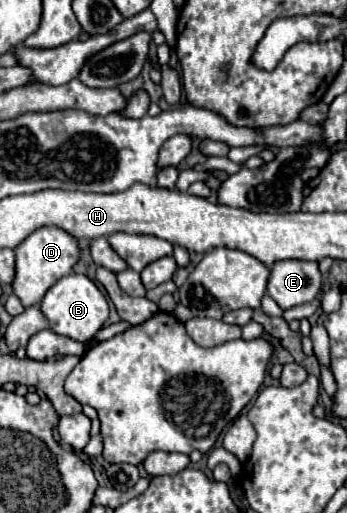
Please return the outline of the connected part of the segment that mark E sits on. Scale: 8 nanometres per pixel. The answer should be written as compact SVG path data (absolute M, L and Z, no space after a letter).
M285 259L271 267L267 293L281 309L311 303L317 299L323 287L323 275L313 261Z

